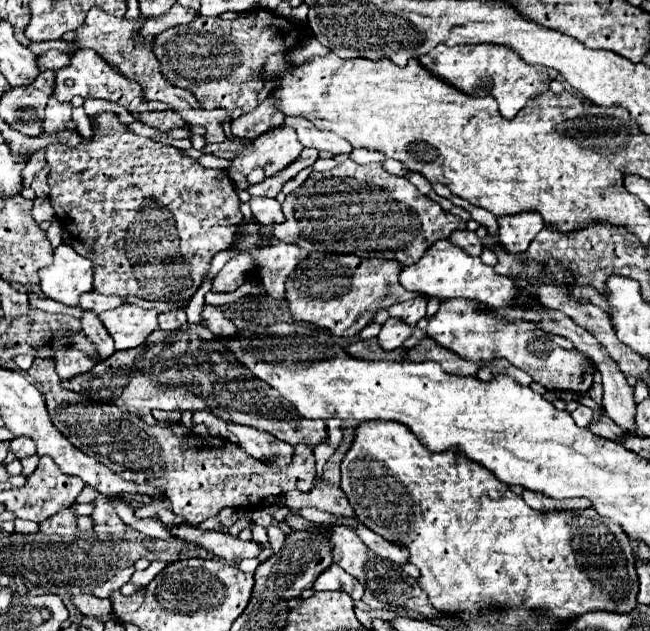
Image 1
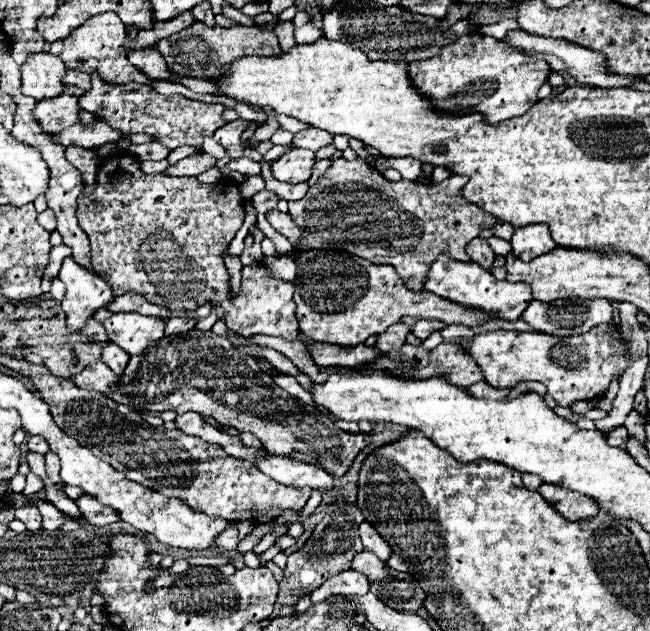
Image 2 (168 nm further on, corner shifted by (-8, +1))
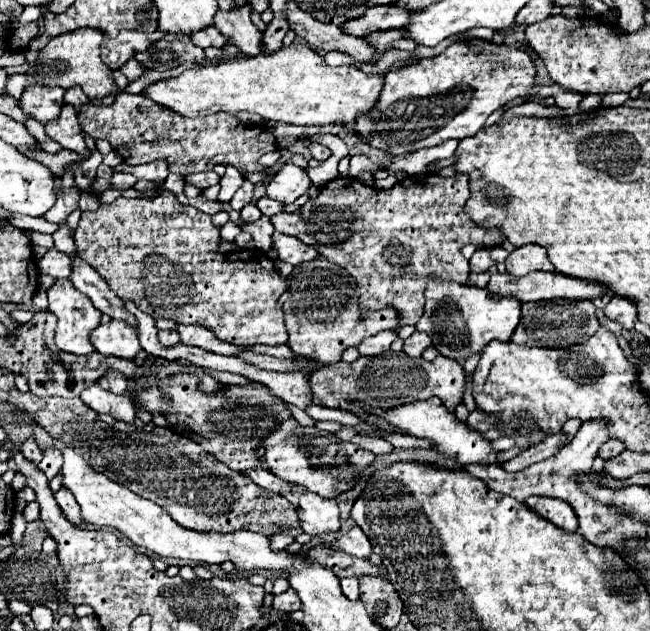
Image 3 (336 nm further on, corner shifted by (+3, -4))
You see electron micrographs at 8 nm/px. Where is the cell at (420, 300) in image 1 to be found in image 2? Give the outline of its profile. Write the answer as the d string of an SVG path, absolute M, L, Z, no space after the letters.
M419 320L413 328L413 334L415 334L415 338L425 340L425 338L429 338L429 334L443 330L443 328L445 328L445 324L439 322L439 320Z

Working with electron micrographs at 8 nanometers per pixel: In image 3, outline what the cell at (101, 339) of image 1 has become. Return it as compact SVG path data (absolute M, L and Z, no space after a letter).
M108 373L108 377L102 377L98 383L104 385L104 389L108 389L108 391L112 391L116 395L126 393L126 387L128 387L128 381L126 381L126 377L122 373Z

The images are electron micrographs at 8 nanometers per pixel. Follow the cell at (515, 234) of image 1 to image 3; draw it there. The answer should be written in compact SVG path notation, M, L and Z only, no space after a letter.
M522 245L516 247L508 257L506 257L506 271L514 277L522 277L530 271L544 269L544 271L554 271L554 265L550 263L546 249L540 245Z

